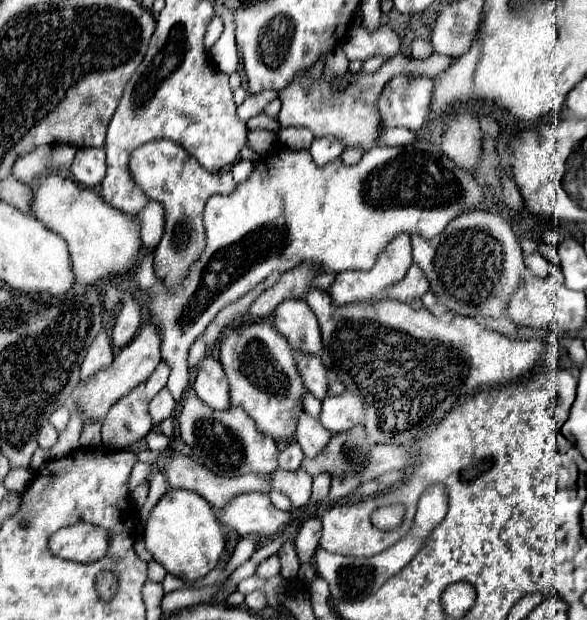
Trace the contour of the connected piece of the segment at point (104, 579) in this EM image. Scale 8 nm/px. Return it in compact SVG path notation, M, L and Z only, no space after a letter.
M103 573L97 577L97 591L103 599L109 599L117 587L117 579L113 573Z

